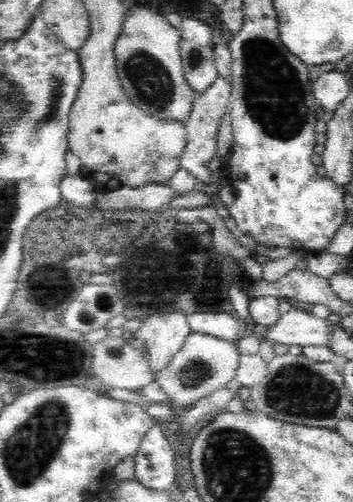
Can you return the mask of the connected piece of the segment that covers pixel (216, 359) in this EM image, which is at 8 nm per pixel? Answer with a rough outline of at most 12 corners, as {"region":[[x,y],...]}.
{"region":[[191,332],[154,380],[179,411],[235,379],[234,341]]}

